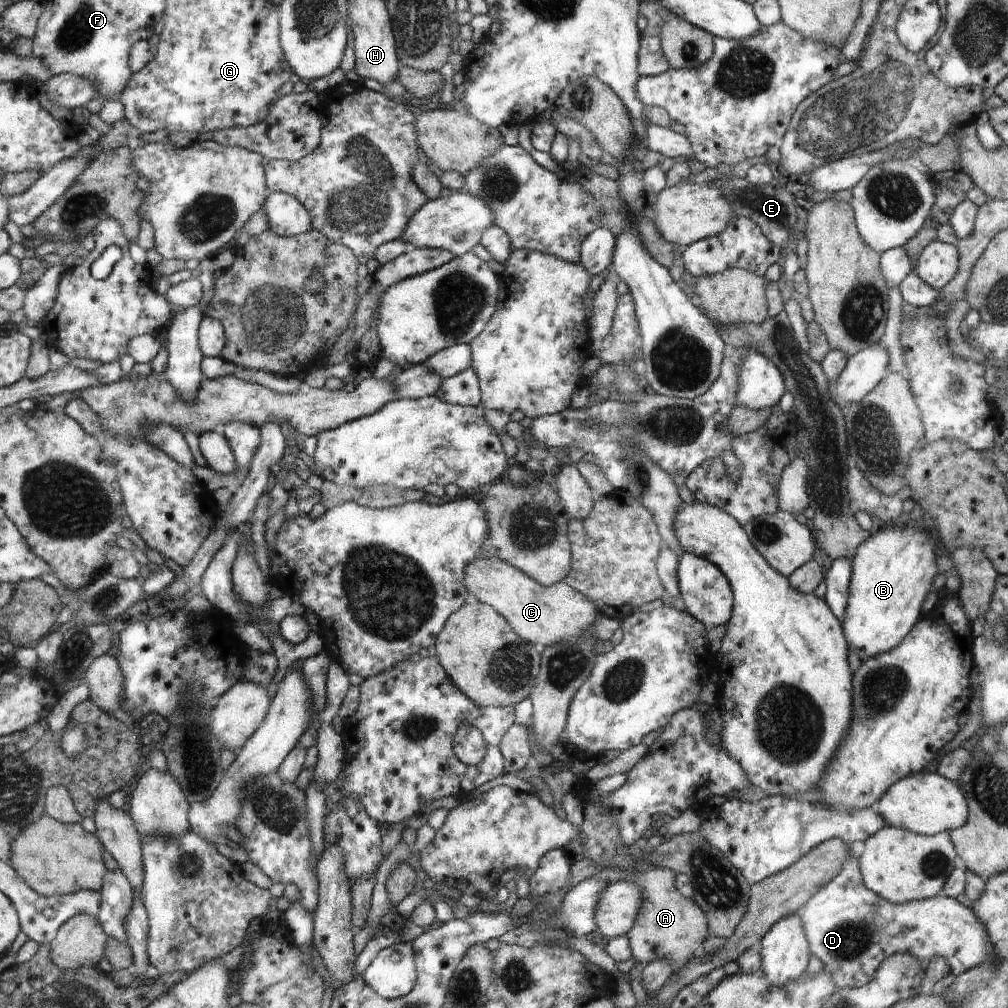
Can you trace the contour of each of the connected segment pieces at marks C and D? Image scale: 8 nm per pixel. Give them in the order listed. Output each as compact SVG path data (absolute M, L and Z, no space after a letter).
M477 557L466 566L465 585L476 600L493 606L523 639L540 649L562 641L580 641L602 615L592 600L566 581L547 587L509 562L494 557Z
M851 850L850 852L842 870L826 886L817 890L810 900L807 900L806 904L798 910L811 954L822 961L824 970L831 974L831 978L834 979L839 989L866 986L866 983L874 978L880 963L896 953L906 953L917 958L924 972L932 957L944 957L949 962L954 975L978 966L982 961L994 960L993 946L989 941L985 926L970 906L962 905L957 899L940 894L932 898L902 904L887 901L873 890L868 889L863 883L859 867L860 857L857 853Z

